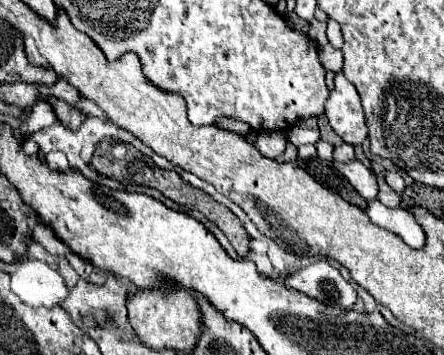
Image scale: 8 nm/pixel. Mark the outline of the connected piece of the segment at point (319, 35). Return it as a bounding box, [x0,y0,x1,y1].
[308,18,329,45]

